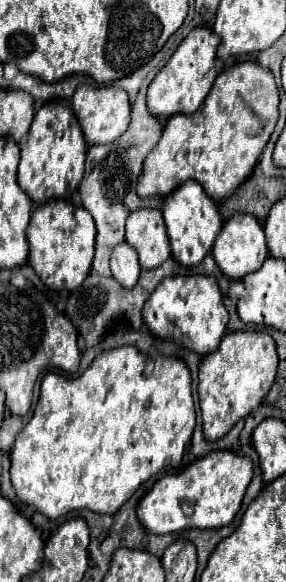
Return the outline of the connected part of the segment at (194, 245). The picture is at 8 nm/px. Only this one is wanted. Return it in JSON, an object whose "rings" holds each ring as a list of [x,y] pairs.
{"rings":[[[187,180],[175,192],[171,192],[171,196],[165,198],[163,218],[165,218],[167,234],[171,240],[171,254],[181,266],[187,266],[187,268],[197,266],[205,258],[205,254],[211,250],[223,226],[223,218],[215,202],[203,192],[201,184],[197,184],[195,180]]]}

